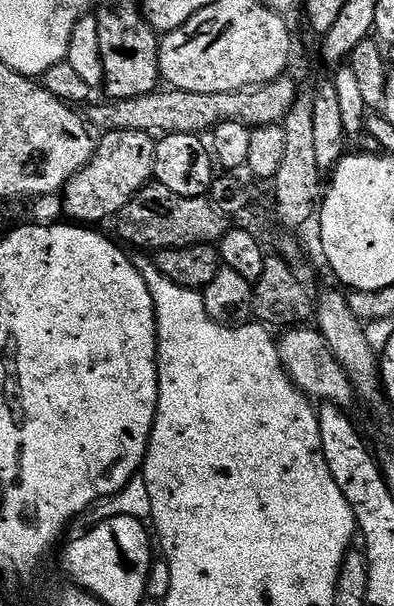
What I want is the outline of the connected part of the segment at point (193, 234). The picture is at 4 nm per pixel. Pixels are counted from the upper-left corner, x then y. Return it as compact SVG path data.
M148 184L141 188L141 192L137 192L137 196L133 196L133 200L129 200L129 204L125 204L123 211L117 215L118 222L118 237L128 247L140 246L143 252L210 246L218 243L219 237L229 229L228 219L206 197L177 196L177 192L169 192L169 188L158 184Z

